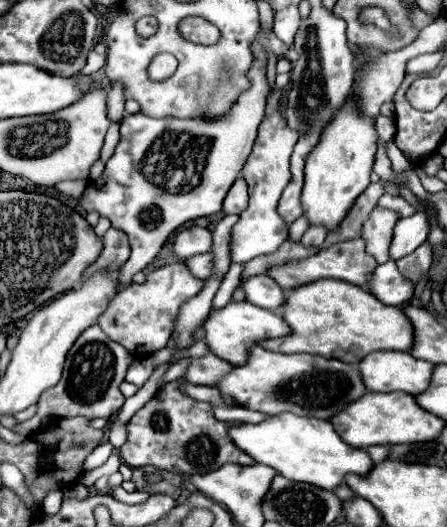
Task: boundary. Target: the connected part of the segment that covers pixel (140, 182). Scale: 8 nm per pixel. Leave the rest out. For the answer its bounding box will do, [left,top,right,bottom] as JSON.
[81,30,289,286]

